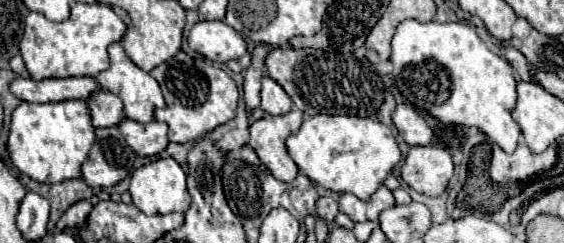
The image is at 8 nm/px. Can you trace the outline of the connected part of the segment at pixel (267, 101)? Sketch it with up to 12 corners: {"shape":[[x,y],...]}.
{"shape":[[262,78],[262,110],[282,116],[292,100],[276,80]]}

